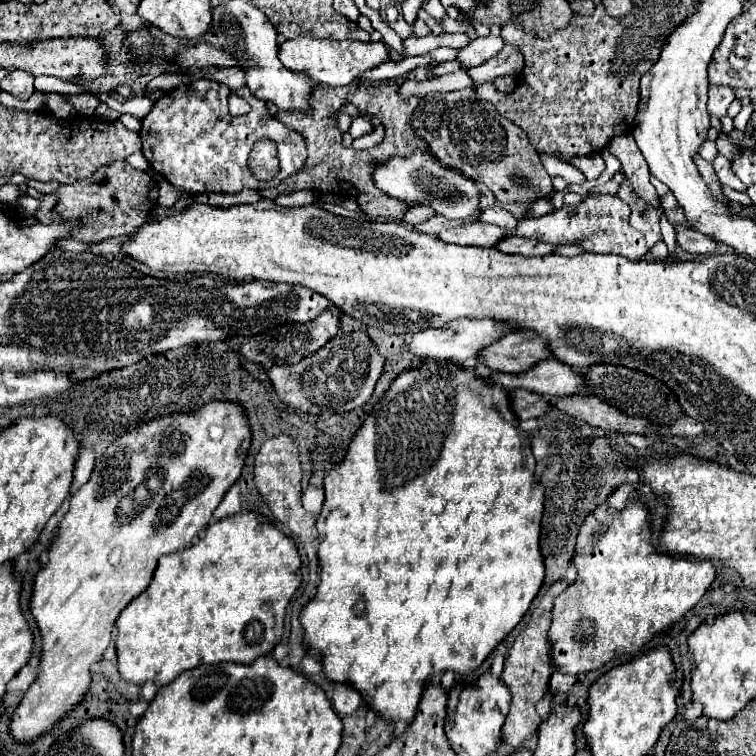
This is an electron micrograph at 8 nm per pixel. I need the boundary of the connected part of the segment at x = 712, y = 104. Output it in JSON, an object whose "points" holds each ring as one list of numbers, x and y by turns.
{"points":[[710,85,708,87,708,111,714,117,724,117,728,111,728,105,734,101,734,91,724,85]]}

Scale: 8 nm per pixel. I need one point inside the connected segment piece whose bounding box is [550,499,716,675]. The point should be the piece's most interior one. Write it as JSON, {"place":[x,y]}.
{"place":[626,591]}

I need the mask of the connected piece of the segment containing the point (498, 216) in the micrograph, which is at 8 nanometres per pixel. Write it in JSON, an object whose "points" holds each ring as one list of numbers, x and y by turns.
{"points":[[492,205,488,207,480,219,486,219,486,223,492,223,492,225,498,225,498,227,516,227,518,219,508,211,504,209,502,205]]}

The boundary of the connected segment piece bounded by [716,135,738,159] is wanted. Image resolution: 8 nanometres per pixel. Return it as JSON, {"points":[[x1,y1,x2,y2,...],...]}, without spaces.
{"points":[[720,135,718,141,716,141,716,145,718,145,718,151,720,151,724,157,728,157,728,159,732,159,732,155,736,155,736,151,738,151,736,145,732,145,726,135]]}

